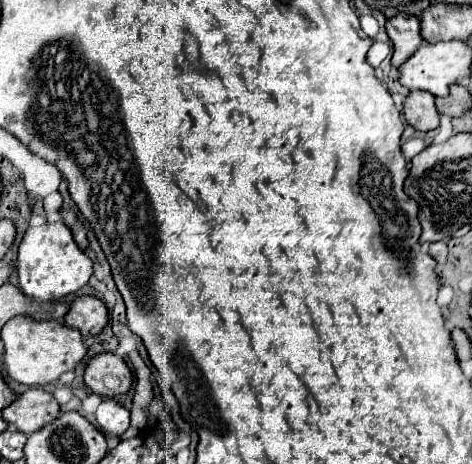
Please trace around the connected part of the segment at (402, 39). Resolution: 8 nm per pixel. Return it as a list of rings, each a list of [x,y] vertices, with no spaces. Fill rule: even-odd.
[[[398,14],[386,22],[386,32],[392,40],[394,46],[394,56],[392,56],[392,66],[400,68],[416,48],[424,44],[422,34],[420,34],[420,20],[414,16],[404,16]]]

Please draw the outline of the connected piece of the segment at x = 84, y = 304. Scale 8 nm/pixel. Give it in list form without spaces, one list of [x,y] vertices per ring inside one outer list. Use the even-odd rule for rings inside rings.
[[[96,296],[74,298],[68,314],[64,316],[64,324],[70,328],[78,328],[84,338],[100,334],[106,322],[108,322],[108,310],[104,302]]]

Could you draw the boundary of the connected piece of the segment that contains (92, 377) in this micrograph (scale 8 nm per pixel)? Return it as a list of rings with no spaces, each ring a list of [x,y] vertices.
[[[110,352],[94,356],[84,372],[84,382],[86,386],[106,398],[114,398],[120,394],[126,394],[132,386],[132,372],[128,364]]]

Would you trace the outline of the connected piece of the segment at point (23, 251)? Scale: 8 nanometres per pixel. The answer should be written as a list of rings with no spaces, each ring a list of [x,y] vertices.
[[[46,222],[42,226],[30,226],[18,248],[16,272],[20,290],[34,300],[60,300],[80,290],[92,276],[92,260],[76,246],[68,226],[60,222]]]

